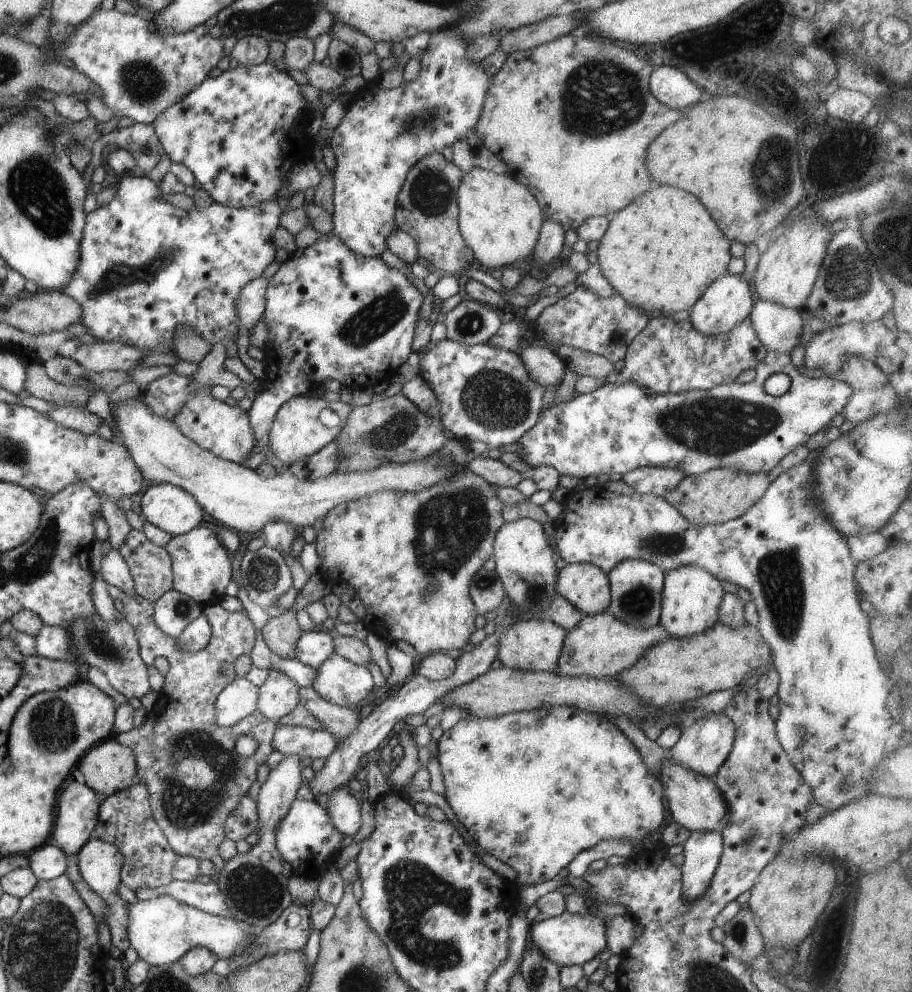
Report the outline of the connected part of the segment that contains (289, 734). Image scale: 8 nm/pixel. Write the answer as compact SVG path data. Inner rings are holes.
M283 725L274 730L273 748L284 756L310 757L310 760L326 758L337 748L337 739L324 730Z

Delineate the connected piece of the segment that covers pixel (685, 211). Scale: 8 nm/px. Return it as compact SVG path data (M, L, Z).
M672 186L652 188L630 206L610 216L596 254L597 264L615 293L649 315L689 311L712 282L727 273L728 263L732 260L730 241L712 220L711 212L696 196Z

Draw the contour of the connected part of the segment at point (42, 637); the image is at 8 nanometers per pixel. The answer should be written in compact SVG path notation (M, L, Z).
M42 625L35 639L36 652L39 657L60 660L72 648L71 634L64 627L56 625Z

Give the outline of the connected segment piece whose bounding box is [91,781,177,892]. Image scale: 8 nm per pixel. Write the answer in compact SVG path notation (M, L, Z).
M134 782L127 789L105 797L101 802L98 824L94 827L91 838L102 839L118 847L126 860L121 871L121 882L134 892L138 887L146 885L161 887L173 879L171 870L174 868L177 854L172 850L164 831L153 817L149 792L144 783Z

